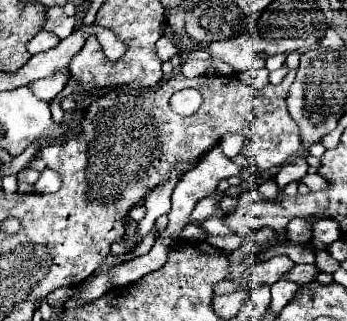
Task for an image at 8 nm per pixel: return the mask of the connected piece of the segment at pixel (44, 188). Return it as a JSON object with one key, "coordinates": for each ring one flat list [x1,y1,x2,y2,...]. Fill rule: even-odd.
{"coordinates":[[45,168,35,182,37,192,57,192,61,188,61,176,53,168]]}

